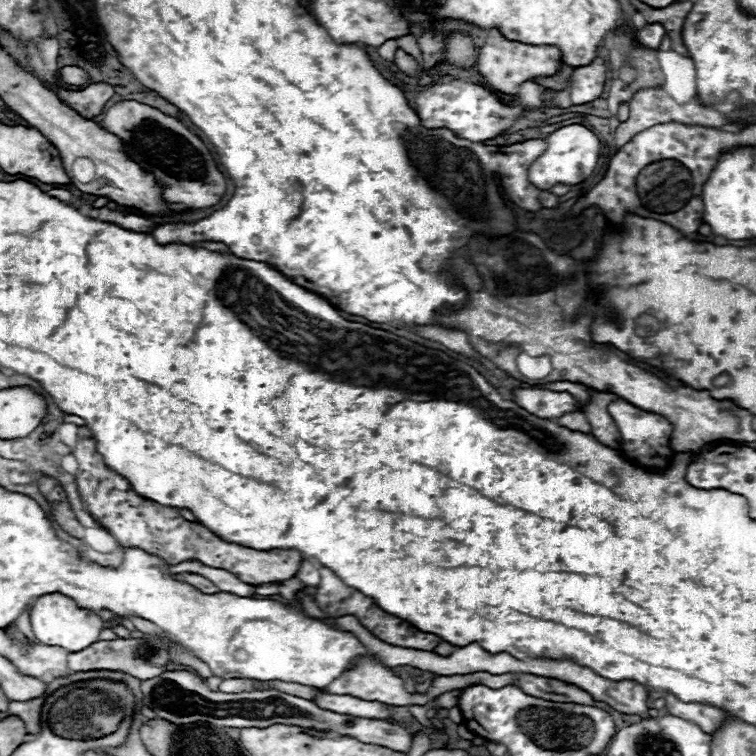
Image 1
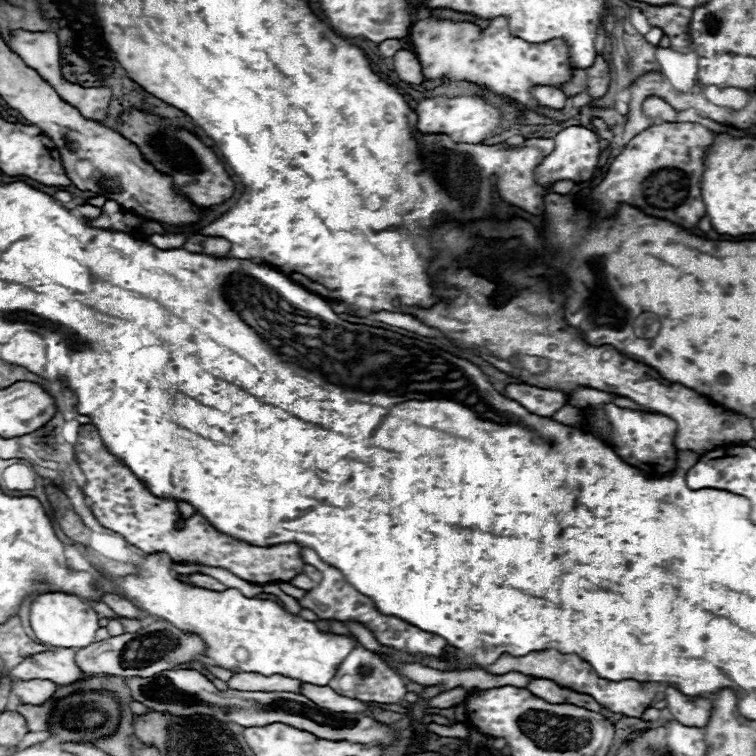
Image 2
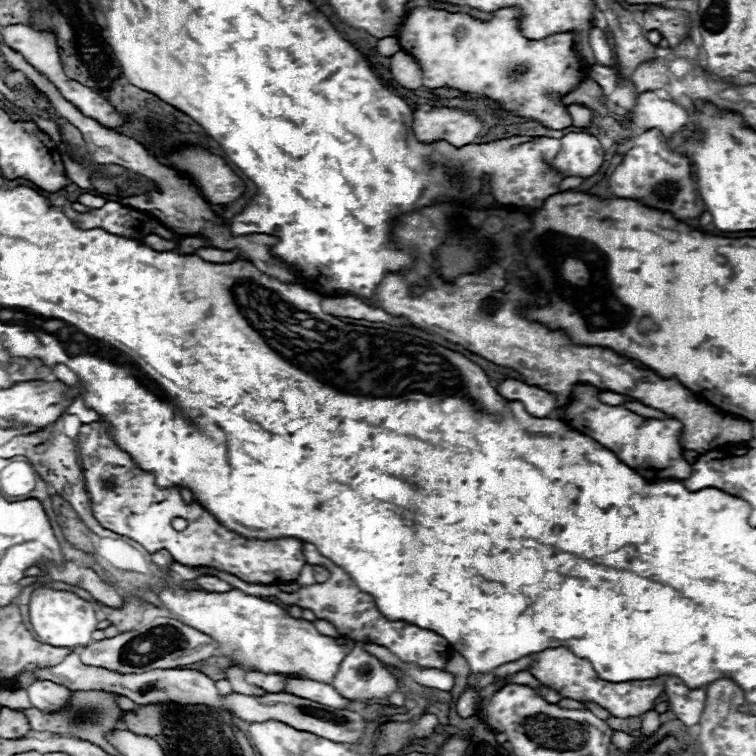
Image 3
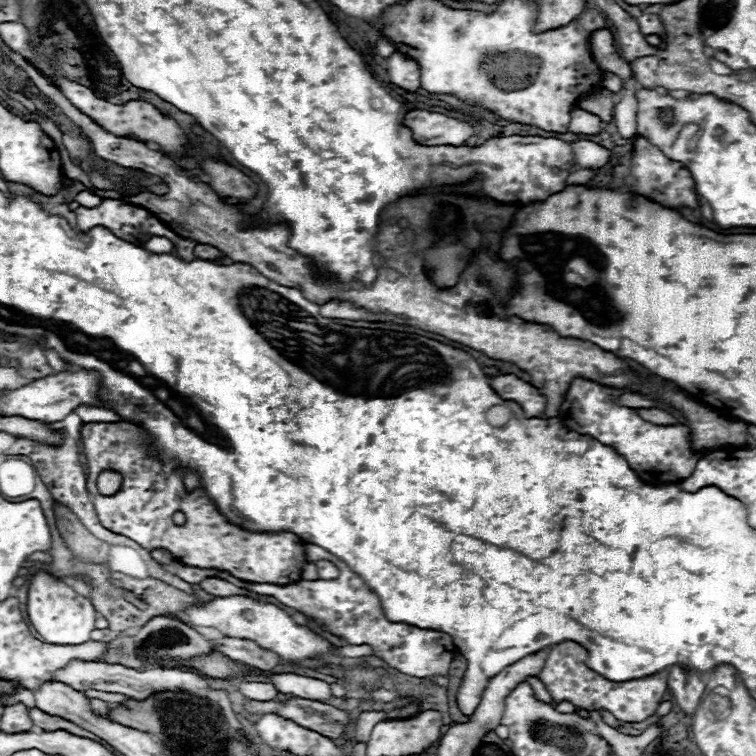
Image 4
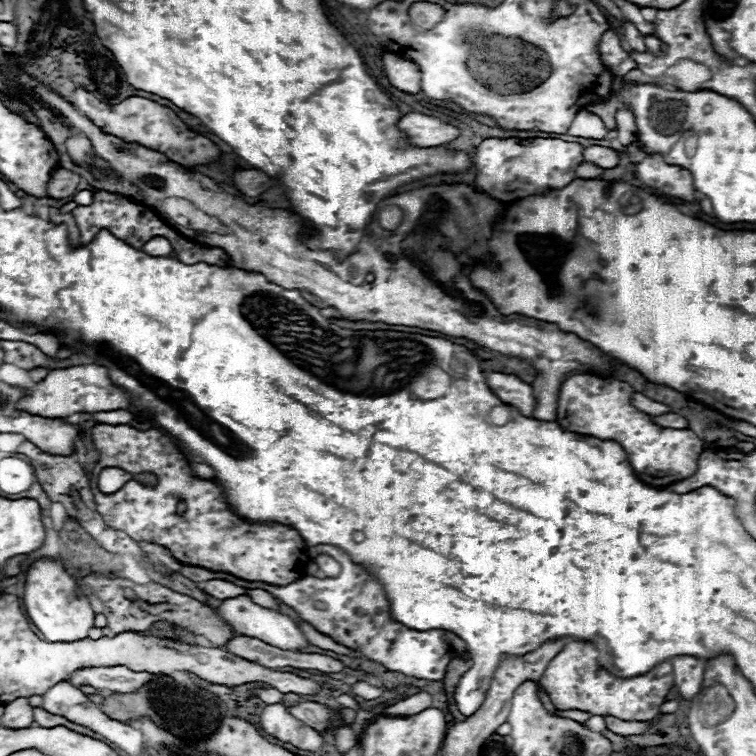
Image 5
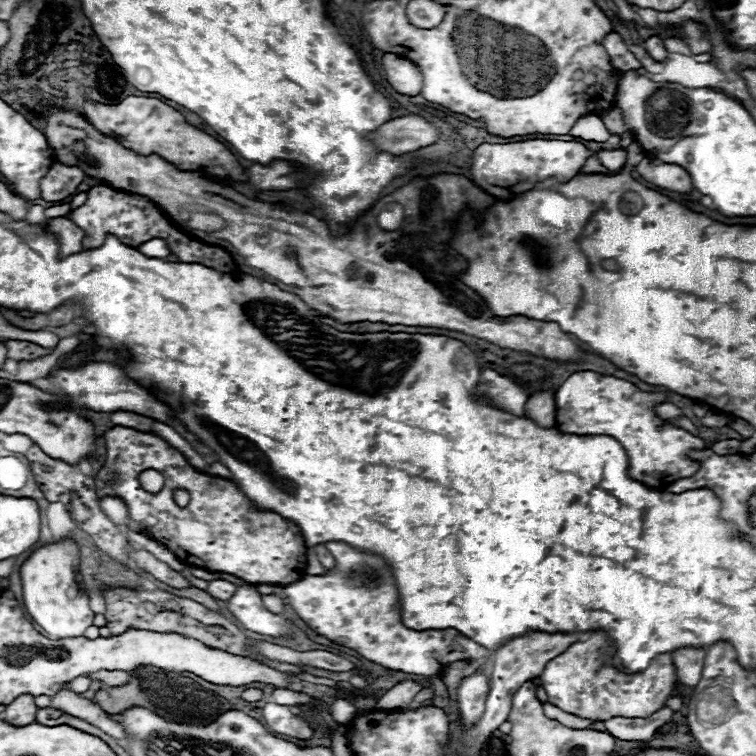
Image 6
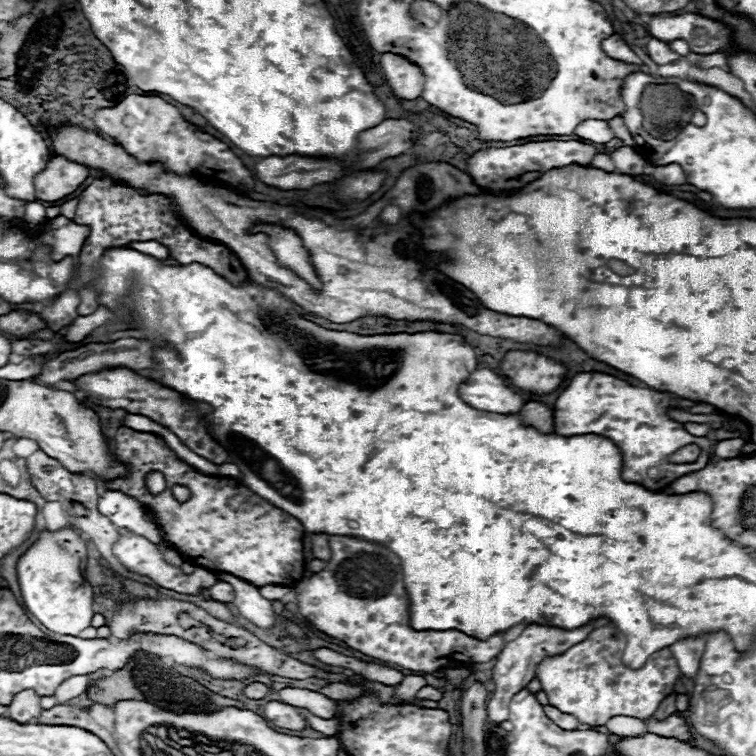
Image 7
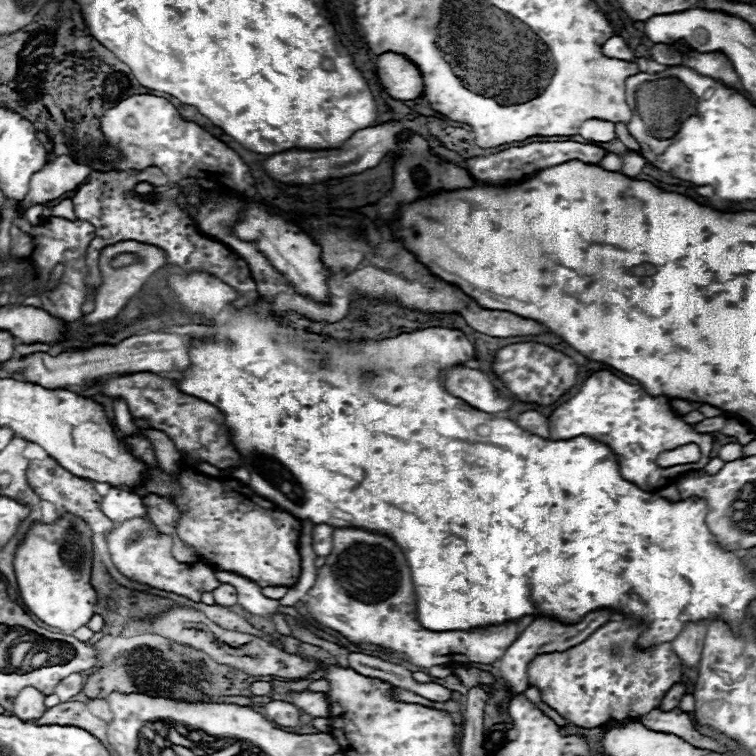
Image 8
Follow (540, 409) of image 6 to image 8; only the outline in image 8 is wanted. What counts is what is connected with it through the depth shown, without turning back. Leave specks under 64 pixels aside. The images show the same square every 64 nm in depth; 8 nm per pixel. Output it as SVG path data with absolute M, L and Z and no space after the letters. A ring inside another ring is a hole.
M528 410L528 412L520 414L518 416L518 426L528 430L528 432L532 432L532 434L536 434L536 436L540 436L540 438L548 438L550 436L550 432L548 432L548 418L542 416L536 410Z

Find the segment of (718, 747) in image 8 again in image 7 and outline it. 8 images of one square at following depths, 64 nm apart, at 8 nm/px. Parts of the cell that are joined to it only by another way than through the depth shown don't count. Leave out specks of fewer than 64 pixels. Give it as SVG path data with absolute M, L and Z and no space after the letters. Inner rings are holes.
M676 712L664 720L656 720L654 716L644 720L648 726L648 732L662 734L662 736L674 736L678 740L692 740L692 732L686 726L686 720Z

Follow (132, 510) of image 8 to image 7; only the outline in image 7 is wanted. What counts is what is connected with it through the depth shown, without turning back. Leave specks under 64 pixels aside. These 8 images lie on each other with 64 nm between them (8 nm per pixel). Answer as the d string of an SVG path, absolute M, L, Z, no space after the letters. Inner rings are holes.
M108 490L106 494L102 494L98 500L98 510L106 518L110 518L110 522L114 522L114 526L118 526L118 528L130 528L130 530L150 538L150 542L162 540L158 526L146 516L146 512L138 504L138 500L134 500L132 496L124 494L120 490Z

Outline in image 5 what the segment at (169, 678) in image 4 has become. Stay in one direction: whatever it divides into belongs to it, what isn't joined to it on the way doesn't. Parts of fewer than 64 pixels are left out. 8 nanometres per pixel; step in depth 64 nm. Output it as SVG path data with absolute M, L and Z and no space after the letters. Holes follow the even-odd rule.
M114 666L114 668L90 668L90 670L78 670L74 678L70 680L74 686L90 684L100 690L110 692L130 692L142 688L146 682L150 682L148 672L132 672L126 666Z

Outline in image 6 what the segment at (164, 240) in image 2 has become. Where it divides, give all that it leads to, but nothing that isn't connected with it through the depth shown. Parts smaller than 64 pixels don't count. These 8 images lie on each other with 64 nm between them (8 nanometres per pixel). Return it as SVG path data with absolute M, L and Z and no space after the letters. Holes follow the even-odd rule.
M154 238L150 242L144 242L142 246L138 246L138 250L148 257L166 258L170 255L170 248L160 238Z

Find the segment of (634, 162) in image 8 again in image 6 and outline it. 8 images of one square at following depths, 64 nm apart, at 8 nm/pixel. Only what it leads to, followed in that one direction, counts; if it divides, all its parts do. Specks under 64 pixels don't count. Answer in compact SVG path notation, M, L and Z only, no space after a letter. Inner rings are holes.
M618 148L618 150L600 150L596 152L600 156L600 162L610 168L612 172L614 170L622 170L626 166L626 158L628 158L628 152L626 148Z

